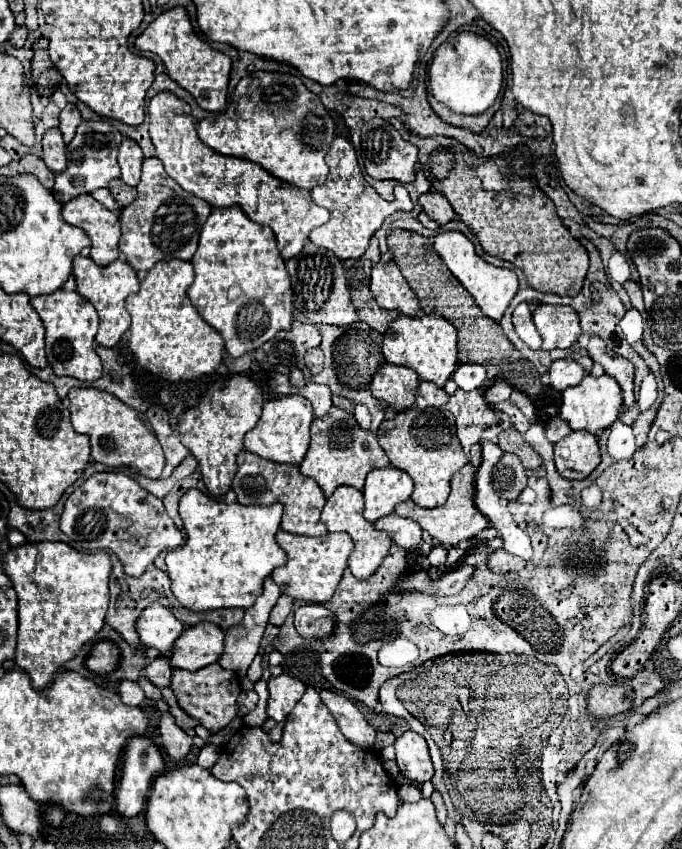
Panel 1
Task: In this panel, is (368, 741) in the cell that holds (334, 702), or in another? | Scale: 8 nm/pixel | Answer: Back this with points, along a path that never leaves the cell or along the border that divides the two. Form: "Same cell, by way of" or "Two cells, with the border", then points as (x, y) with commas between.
Same cell, by way of (356, 724)

